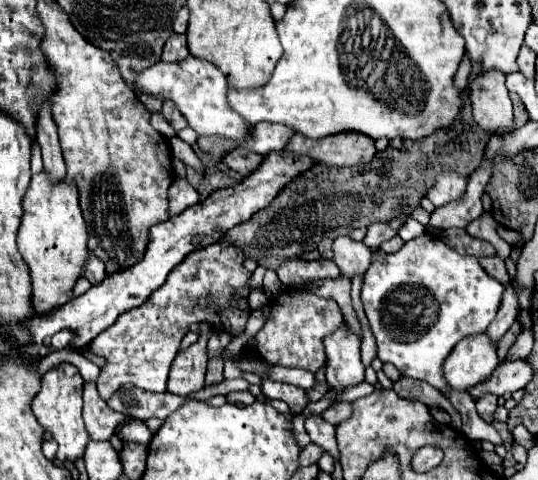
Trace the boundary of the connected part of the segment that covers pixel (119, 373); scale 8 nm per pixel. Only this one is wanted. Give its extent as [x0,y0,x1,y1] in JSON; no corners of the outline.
[89,243,249,401]

